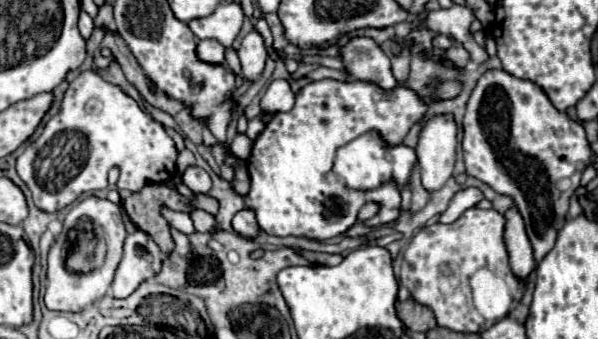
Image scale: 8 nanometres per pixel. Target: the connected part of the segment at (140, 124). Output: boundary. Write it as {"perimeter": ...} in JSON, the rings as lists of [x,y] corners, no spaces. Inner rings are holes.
{"perimeter":[[[93,69],[93,71],[83,71],[69,85],[59,115],[45,125],[43,135],[35,143],[31,143],[25,149],[25,153],[17,159],[17,173],[29,185],[35,205],[41,211],[51,213],[71,205],[85,191],[105,189],[107,173],[115,165],[119,165],[121,169],[117,187],[139,191],[147,183],[171,179],[175,175],[175,159],[177,159],[177,149],[173,145],[173,139],[167,135],[165,127],[155,119],[151,119],[147,113],[143,113],[141,107],[131,97],[127,97],[119,87],[103,81]]]}

